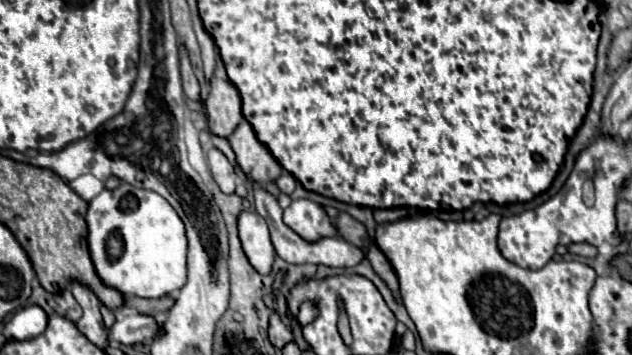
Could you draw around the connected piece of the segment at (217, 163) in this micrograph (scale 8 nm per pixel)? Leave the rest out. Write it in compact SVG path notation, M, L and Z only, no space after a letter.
M211 147L207 151L207 159L209 159L211 175L217 181L217 185L221 187L221 191L223 193L235 193L235 179L237 179L237 175L233 171L233 165L227 161L227 157L219 149Z

